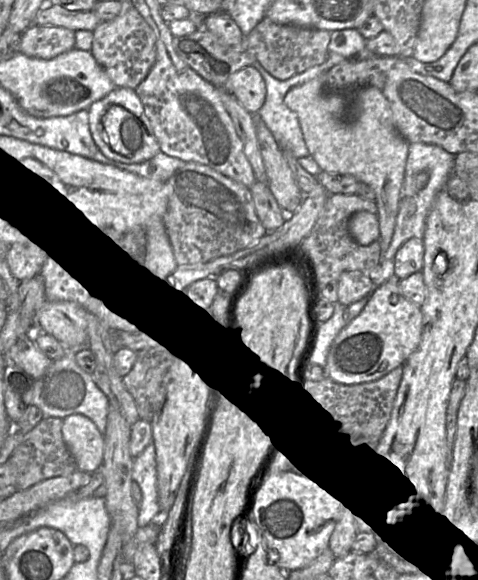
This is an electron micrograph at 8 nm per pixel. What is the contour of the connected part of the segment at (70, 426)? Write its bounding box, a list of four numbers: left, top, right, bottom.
[62,414,104,473]

